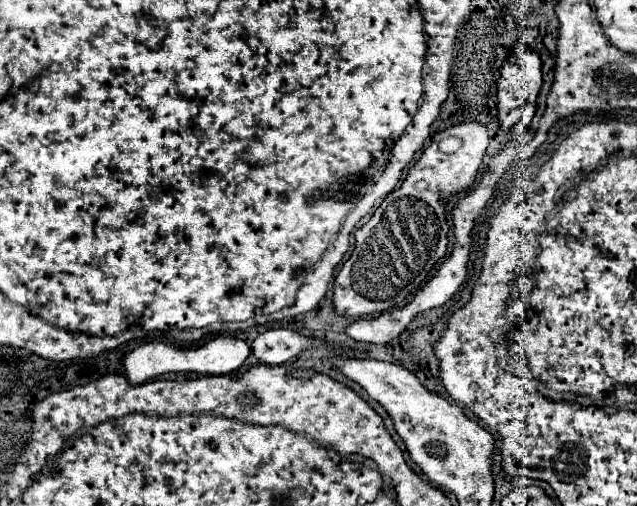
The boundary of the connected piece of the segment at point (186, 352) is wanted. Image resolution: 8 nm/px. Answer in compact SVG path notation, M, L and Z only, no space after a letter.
M214 337L212 341L208 341L206 345L198 347L198 349L178 349L166 343L146 343L136 347L132 353L128 353L124 367L126 367L126 377L132 385L138 383L146 383L150 379L156 379L164 373L178 373L178 371L194 371L194 373L202 373L202 375L220 375L220 373L232 373L238 367L242 367L242 363L246 361L246 357L250 355L250 347L246 345L246 341L236 339L236 337Z

